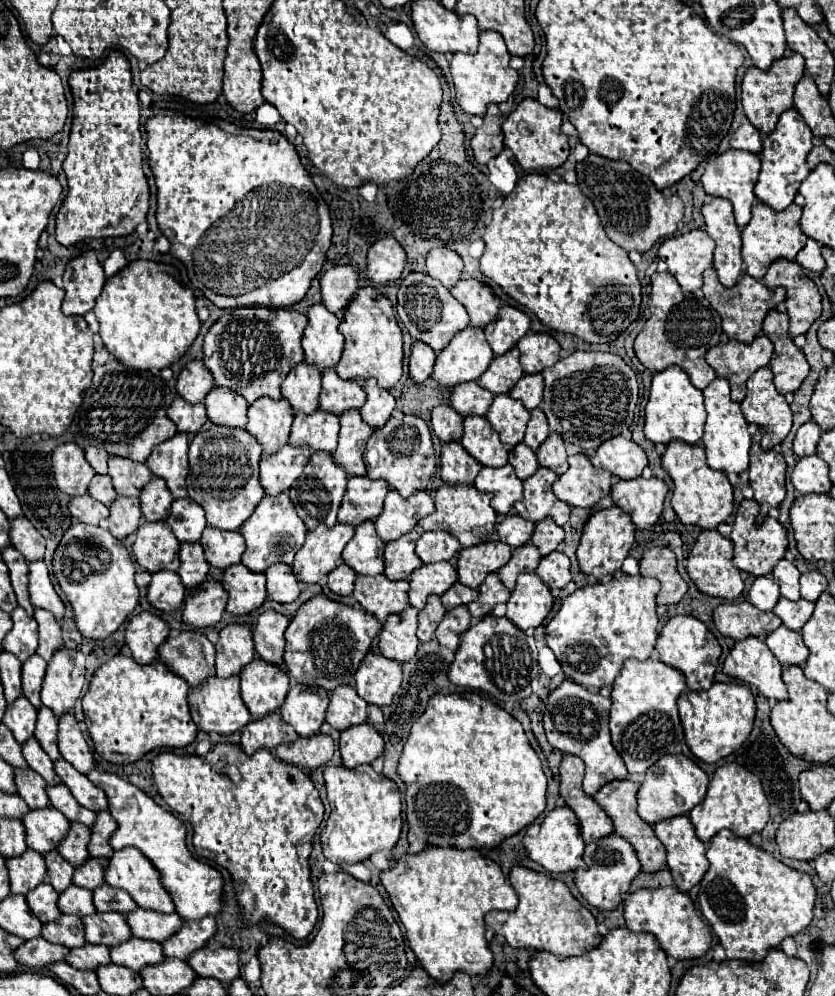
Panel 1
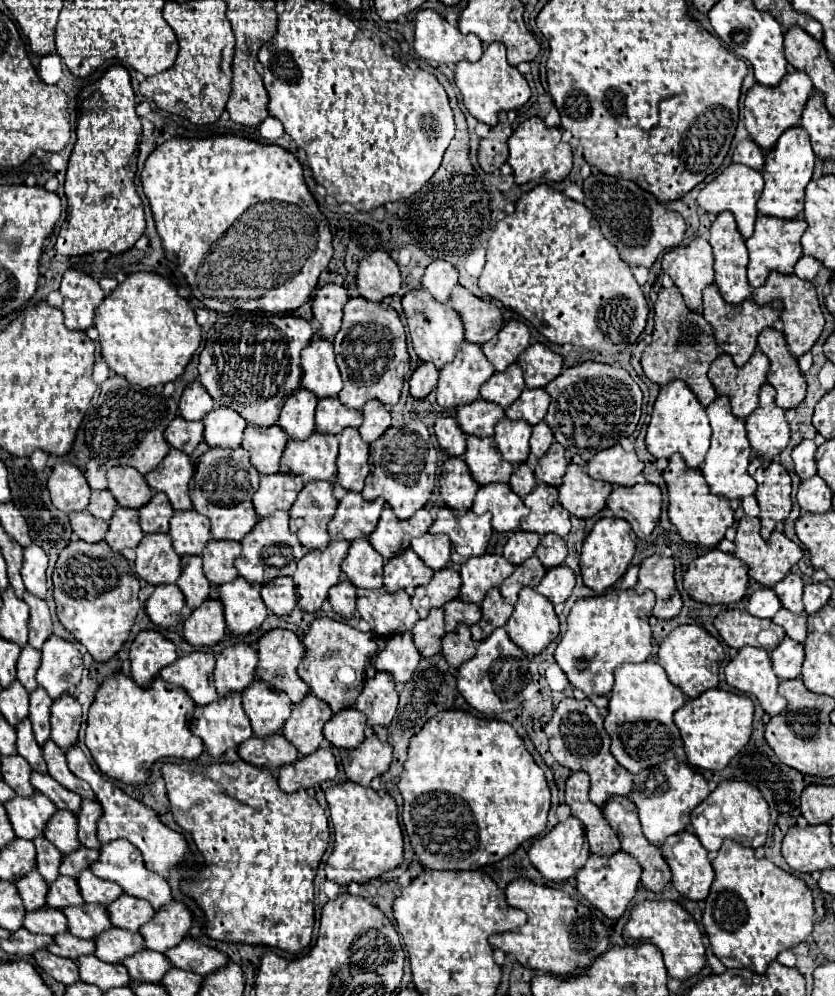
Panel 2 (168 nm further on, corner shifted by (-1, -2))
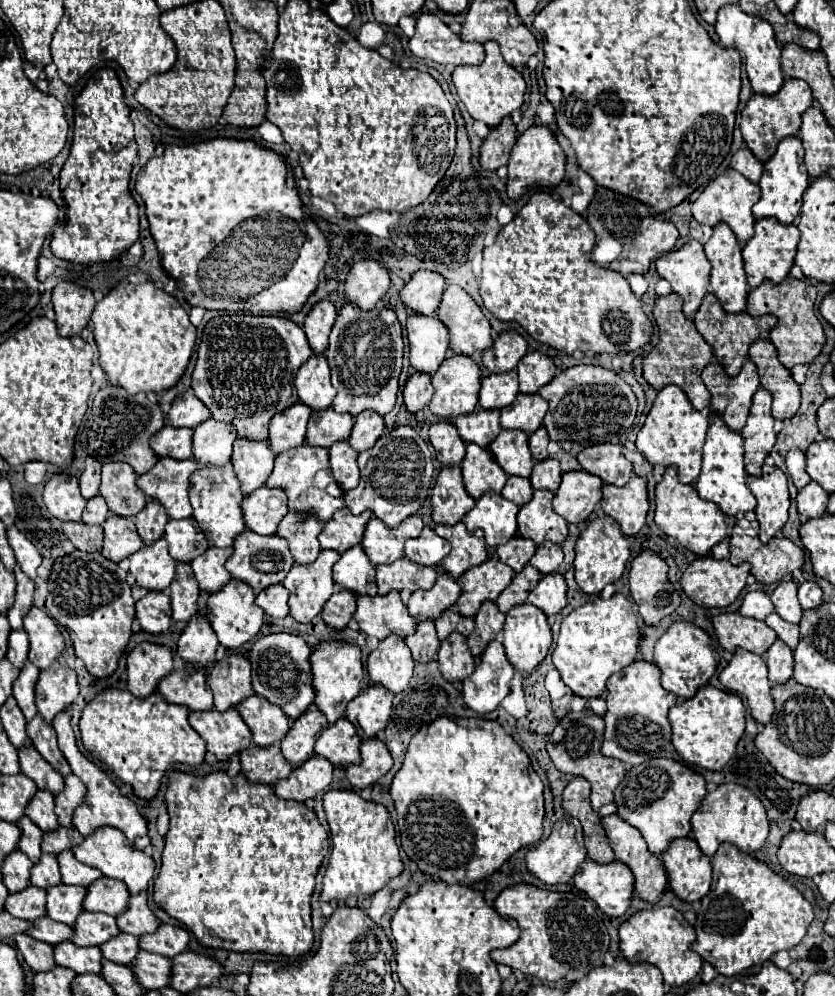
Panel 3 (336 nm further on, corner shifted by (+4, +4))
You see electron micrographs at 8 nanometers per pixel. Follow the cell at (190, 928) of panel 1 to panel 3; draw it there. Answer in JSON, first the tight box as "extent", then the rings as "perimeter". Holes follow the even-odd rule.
{"extent":[117,894,157,936],"perimeter":[[[137,894],[129,898],[129,906],[125,914],[117,916],[117,926],[121,932],[141,936],[153,934],[157,930],[157,916],[147,906],[147,894]]]}

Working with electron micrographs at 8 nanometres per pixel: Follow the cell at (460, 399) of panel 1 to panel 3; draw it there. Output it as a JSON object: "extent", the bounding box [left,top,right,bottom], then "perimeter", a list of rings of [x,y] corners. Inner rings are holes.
{"extent":[455,410,501,448],"perimeter":[[[479,410],[479,412],[473,412],[469,416],[459,416],[455,420],[455,426],[457,426],[459,436],[465,444],[473,442],[473,444],[485,446],[485,448],[501,432],[499,412],[497,410],[487,410],[487,412]]]}

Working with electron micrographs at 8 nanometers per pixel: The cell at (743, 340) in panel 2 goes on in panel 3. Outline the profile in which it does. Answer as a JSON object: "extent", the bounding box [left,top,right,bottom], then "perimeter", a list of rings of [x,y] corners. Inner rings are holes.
{"extent":[693,294,777,376],"perimeter":[[[707,294],[703,298],[703,304],[697,310],[693,322],[695,322],[697,332],[703,336],[703,340],[713,348],[713,354],[715,354],[717,362],[723,366],[723,370],[729,376],[735,376],[741,370],[743,360],[747,358],[749,346],[759,338],[759,334],[769,332],[777,324],[777,318],[775,316],[769,316],[769,314],[757,316],[757,318],[753,318],[749,314],[727,314],[721,308],[721,304],[717,302],[717,298],[713,294]]]}

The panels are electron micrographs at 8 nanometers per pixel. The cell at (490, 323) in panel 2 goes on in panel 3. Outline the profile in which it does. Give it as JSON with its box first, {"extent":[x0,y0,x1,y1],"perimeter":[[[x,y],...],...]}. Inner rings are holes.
{"extent":[437,286,493,356],"perimeter":[[[449,286],[443,292],[443,300],[437,310],[437,318],[447,326],[451,342],[449,348],[455,354],[473,356],[493,344],[493,332],[489,320],[483,316],[475,300],[459,286]]]}

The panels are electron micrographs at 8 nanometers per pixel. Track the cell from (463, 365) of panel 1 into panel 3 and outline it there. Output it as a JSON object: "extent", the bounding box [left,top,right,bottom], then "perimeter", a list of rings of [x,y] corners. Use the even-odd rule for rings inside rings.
{"extent":[429,356,481,420],"perimeter":[[[451,356],[431,376],[435,394],[429,402],[431,414],[443,420],[471,414],[477,408],[481,370],[469,356]]]}

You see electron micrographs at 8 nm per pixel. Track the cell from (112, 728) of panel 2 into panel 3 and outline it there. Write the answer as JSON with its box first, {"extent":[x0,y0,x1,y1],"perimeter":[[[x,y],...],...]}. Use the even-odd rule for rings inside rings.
{"extent":[79,688,205,800],"perimeter":[[[107,688],[81,714],[79,728],[85,750],[105,762],[115,776],[133,786],[135,796],[153,800],[163,774],[173,764],[199,766],[205,760],[205,740],[187,722],[189,708],[167,704],[159,692],[149,698],[135,698],[129,690]]]}

